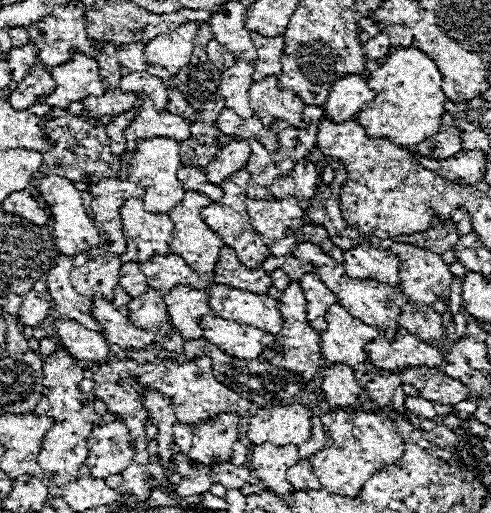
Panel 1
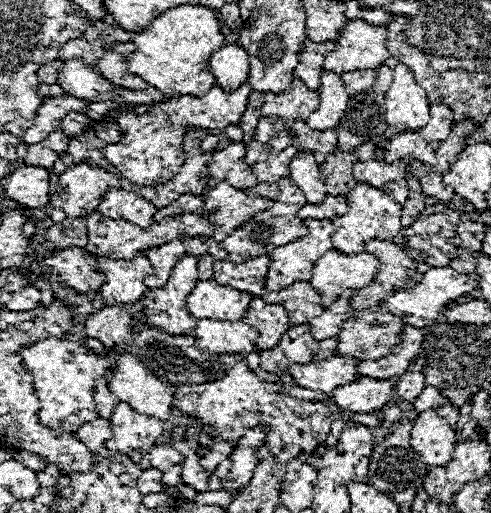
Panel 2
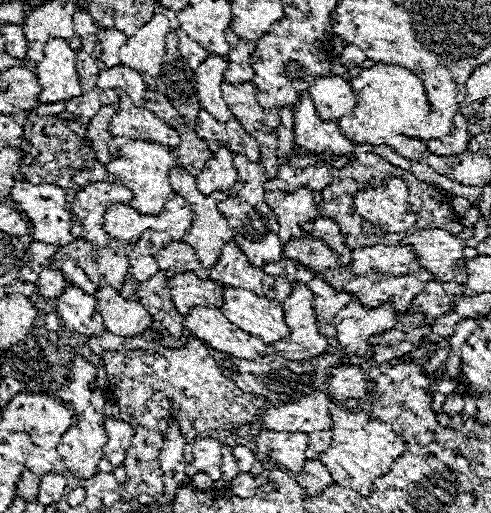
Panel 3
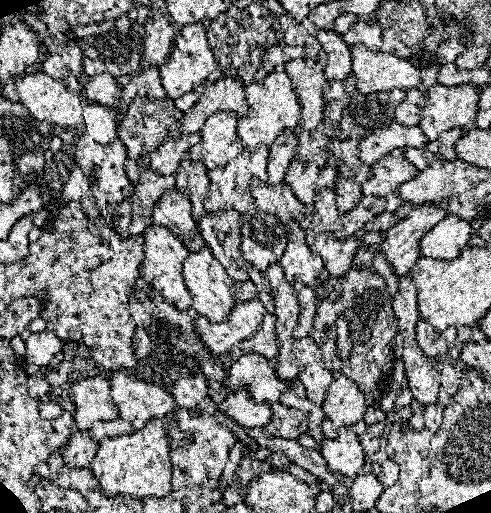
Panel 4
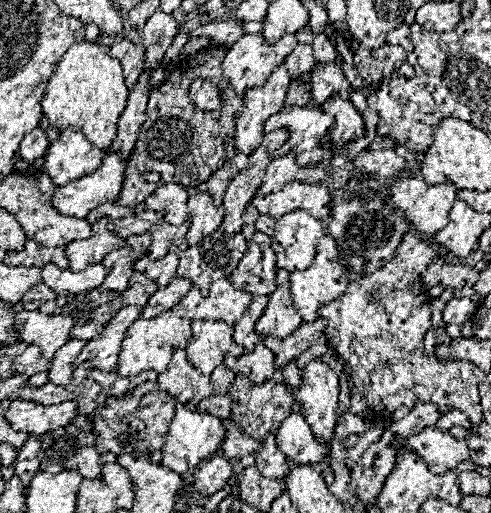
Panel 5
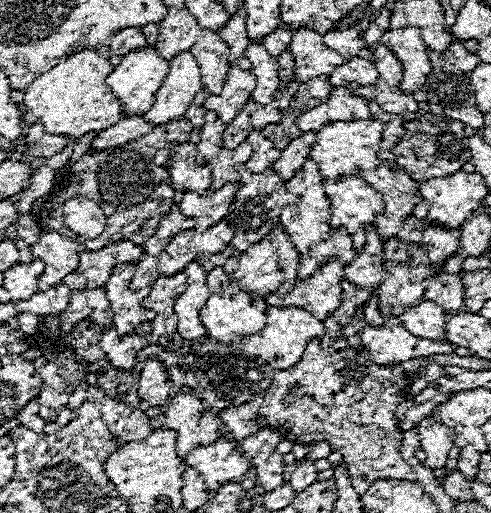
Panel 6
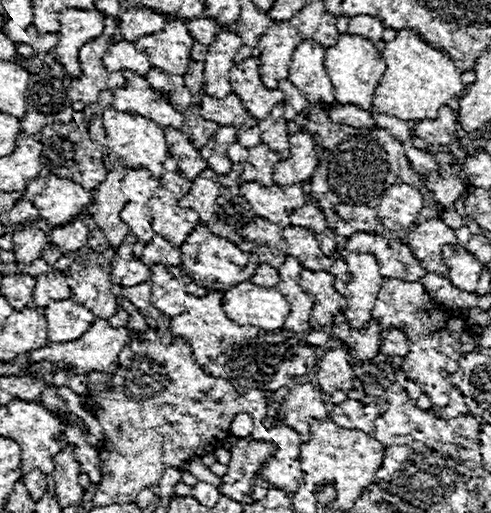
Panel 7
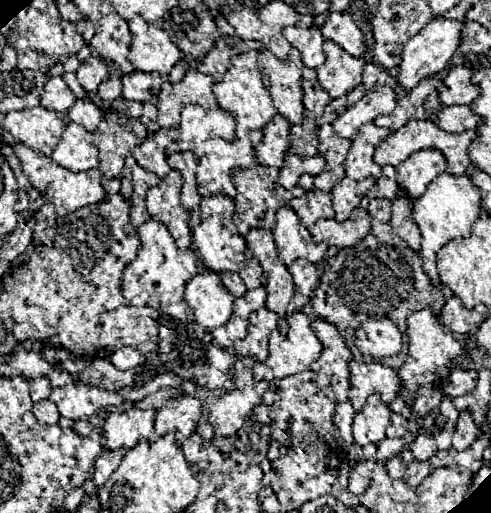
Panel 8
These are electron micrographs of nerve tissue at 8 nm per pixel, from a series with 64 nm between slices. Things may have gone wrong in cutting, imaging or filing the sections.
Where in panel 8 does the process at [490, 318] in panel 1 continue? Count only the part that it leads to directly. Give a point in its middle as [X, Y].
[369, 424]

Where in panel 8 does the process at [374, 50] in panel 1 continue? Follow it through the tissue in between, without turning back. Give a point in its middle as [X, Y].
[489, 196]

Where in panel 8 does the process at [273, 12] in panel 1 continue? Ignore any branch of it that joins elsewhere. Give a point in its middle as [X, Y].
[456, 120]

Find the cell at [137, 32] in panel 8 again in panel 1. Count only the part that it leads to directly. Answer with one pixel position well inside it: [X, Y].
[74, 232]

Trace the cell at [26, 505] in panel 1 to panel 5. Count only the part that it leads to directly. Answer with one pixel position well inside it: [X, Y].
[471, 482]

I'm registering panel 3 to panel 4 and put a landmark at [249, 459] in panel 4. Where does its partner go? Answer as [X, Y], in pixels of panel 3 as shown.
[444, 359]

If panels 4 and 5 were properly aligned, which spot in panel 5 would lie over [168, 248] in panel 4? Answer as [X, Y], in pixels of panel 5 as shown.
[307, 289]

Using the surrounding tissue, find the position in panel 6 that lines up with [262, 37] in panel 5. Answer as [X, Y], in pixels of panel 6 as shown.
[37, 264]

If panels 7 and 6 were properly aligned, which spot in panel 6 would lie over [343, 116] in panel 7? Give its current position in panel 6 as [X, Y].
[145, 125]

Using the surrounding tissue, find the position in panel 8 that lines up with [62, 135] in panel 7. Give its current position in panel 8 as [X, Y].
[199, 11]

